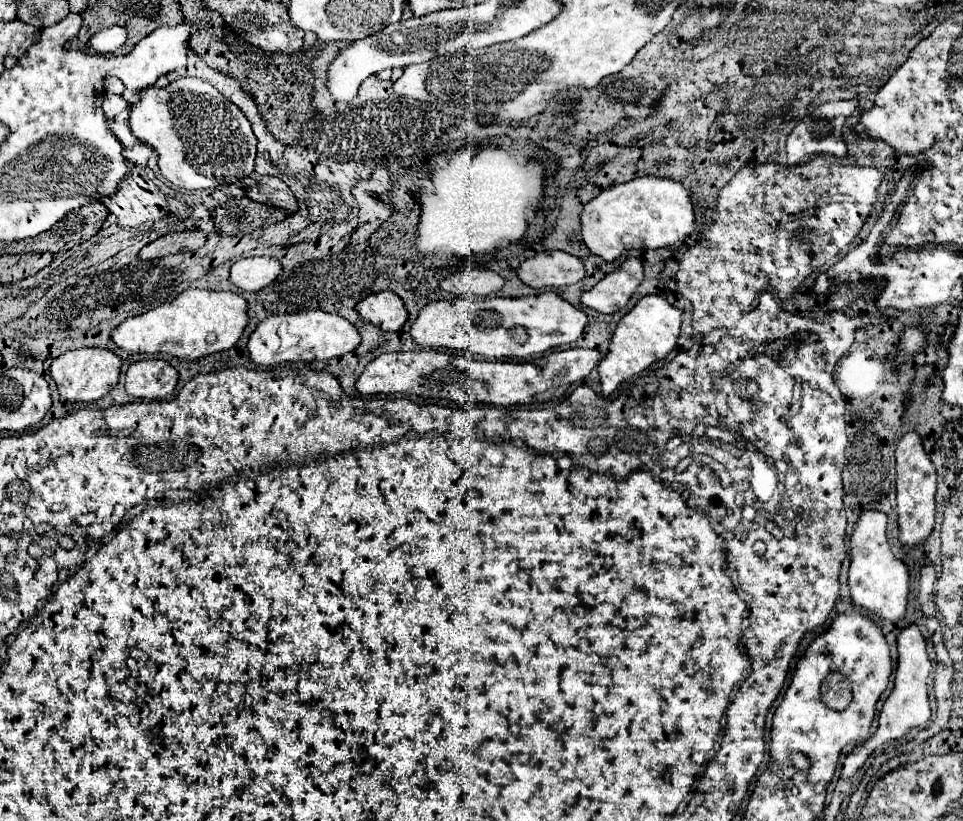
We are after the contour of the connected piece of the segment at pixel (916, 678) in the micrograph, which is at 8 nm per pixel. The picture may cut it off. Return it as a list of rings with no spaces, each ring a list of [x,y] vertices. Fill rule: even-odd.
[[[909,624],[907,628],[901,628],[897,634],[897,646],[899,646],[899,666],[895,672],[895,688],[889,694],[889,698],[883,702],[883,708],[879,714],[879,726],[877,726],[875,734],[865,744],[861,744],[859,748],[853,750],[853,754],[849,756],[851,762],[855,758],[861,758],[859,764],[863,764],[863,760],[867,760],[867,756],[875,748],[881,748],[883,744],[887,744],[891,740],[903,738],[911,728],[927,726],[931,722],[931,708],[927,702],[927,676],[931,670],[931,662],[927,656],[927,642],[925,642],[925,636],[921,634],[919,626]]]

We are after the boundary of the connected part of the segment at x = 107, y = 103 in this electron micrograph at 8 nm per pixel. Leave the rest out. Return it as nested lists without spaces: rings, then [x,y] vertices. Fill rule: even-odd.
[[[107,94],[103,100],[103,110],[107,118],[115,118],[119,112],[123,112],[127,108],[127,102],[123,100],[123,96],[115,96],[115,94]]]

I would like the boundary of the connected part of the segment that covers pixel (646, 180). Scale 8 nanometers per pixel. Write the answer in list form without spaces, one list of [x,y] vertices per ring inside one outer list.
[[[643,176],[603,190],[597,198],[585,204],[581,224],[585,246],[605,262],[613,262],[633,248],[657,250],[673,246],[695,230],[695,214],[691,198],[679,182],[671,178]]]

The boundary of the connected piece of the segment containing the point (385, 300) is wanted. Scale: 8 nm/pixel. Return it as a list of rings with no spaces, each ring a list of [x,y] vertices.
[[[377,292],[363,298],[355,310],[369,320],[371,324],[379,326],[385,332],[399,330],[407,320],[407,308],[403,300],[395,292]]]

